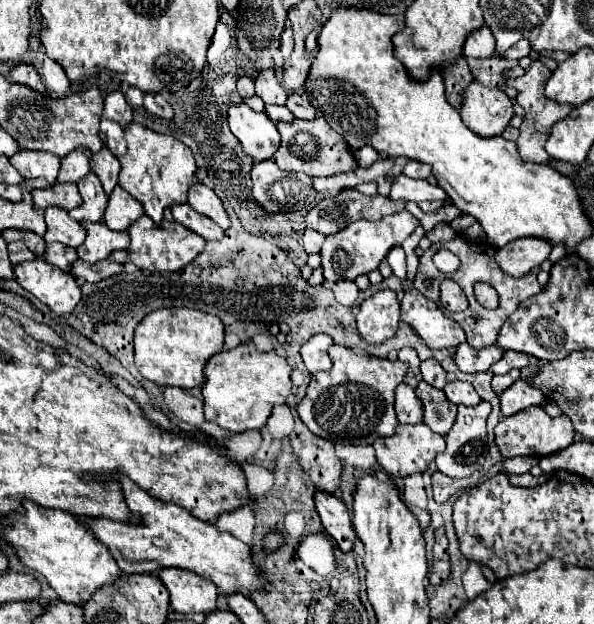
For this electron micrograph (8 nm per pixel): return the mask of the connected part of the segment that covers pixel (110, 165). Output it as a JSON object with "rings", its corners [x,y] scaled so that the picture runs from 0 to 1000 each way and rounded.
{"rings":[[[173,232],[170,242],[157,245],[153,248],[153,274],[167,284],[167,290],[173,293],[173,303],[177,309],[187,309],[190,300],[197,296],[197,277],[204,271],[197,252]]]}

